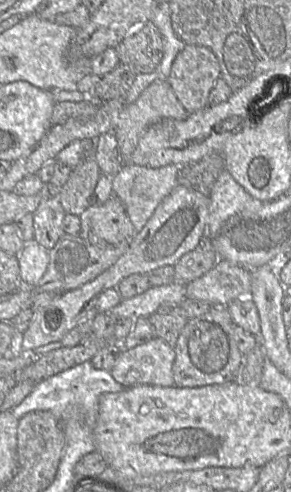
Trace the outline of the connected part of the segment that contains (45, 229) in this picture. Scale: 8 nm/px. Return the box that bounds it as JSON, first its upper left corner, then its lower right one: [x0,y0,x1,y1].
[33,196,66,250]

